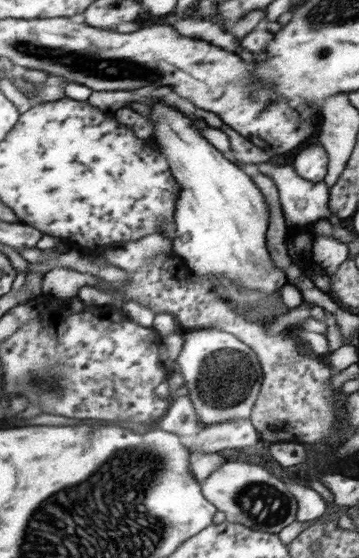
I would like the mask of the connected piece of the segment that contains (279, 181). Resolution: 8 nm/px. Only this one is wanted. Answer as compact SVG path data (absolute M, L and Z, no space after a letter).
M265 162L257 165L260 173L272 178L279 191L279 200L289 227L301 227L310 229L319 219L331 219L335 213L330 209L330 187L325 181L313 183L308 179L303 179L295 169L294 164L275 165Z

